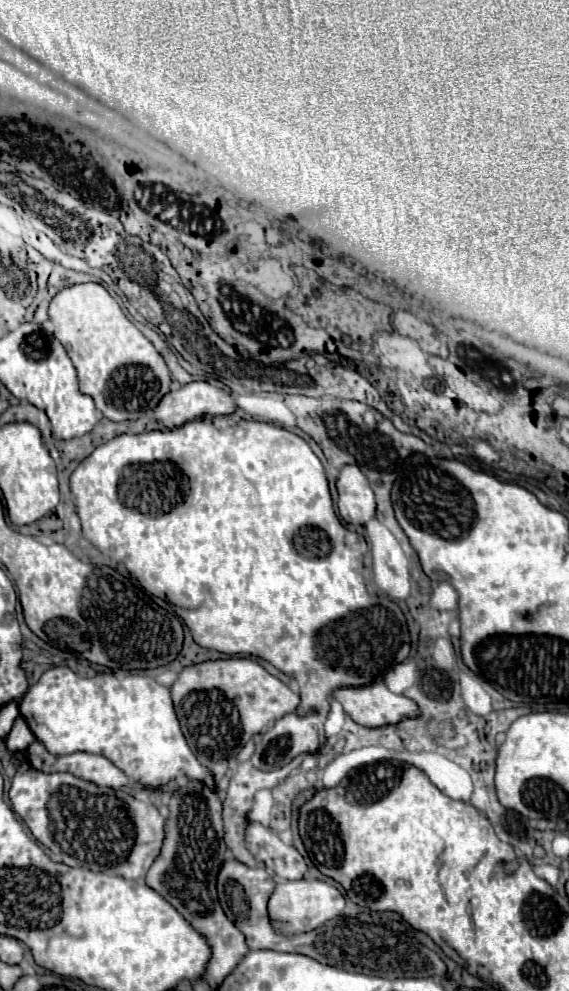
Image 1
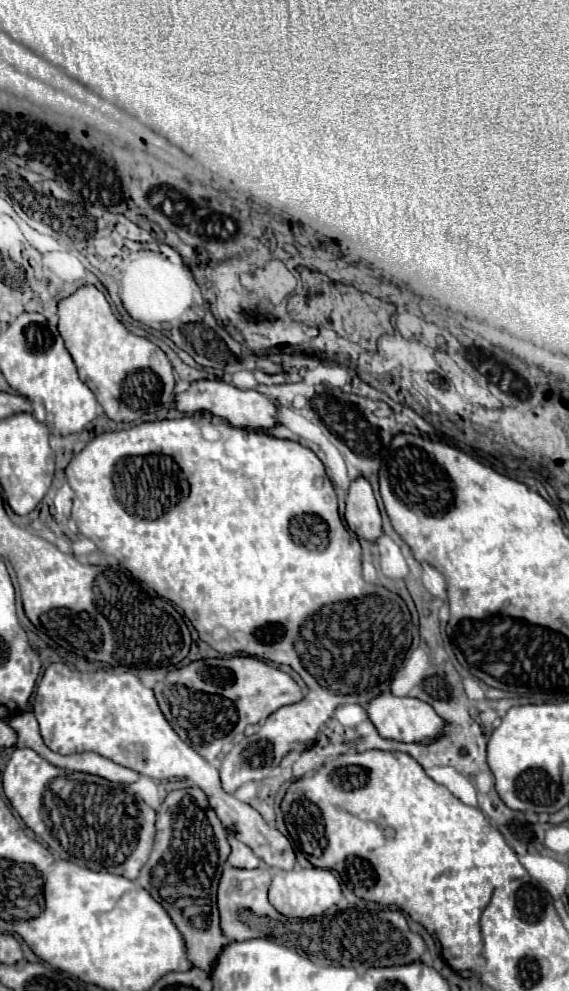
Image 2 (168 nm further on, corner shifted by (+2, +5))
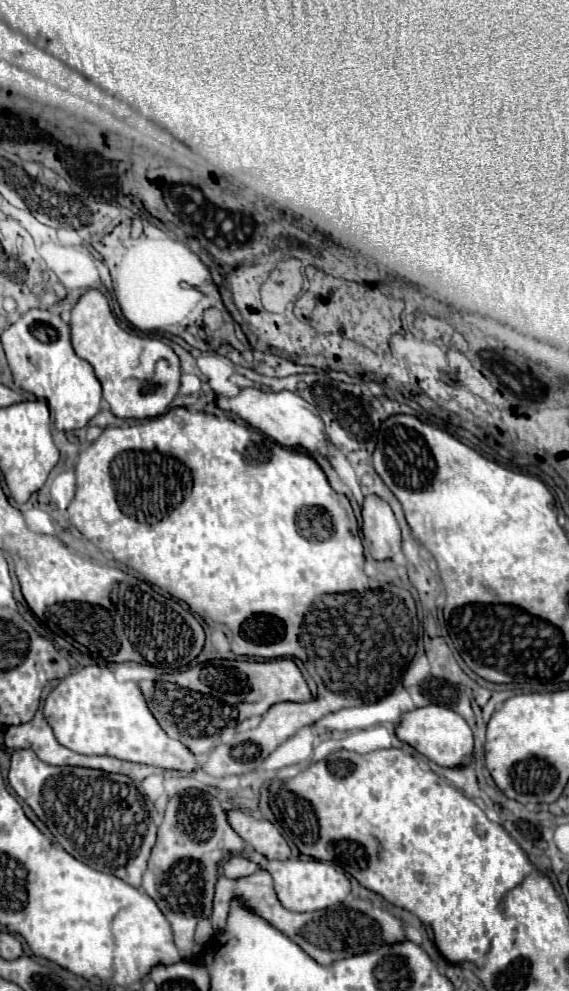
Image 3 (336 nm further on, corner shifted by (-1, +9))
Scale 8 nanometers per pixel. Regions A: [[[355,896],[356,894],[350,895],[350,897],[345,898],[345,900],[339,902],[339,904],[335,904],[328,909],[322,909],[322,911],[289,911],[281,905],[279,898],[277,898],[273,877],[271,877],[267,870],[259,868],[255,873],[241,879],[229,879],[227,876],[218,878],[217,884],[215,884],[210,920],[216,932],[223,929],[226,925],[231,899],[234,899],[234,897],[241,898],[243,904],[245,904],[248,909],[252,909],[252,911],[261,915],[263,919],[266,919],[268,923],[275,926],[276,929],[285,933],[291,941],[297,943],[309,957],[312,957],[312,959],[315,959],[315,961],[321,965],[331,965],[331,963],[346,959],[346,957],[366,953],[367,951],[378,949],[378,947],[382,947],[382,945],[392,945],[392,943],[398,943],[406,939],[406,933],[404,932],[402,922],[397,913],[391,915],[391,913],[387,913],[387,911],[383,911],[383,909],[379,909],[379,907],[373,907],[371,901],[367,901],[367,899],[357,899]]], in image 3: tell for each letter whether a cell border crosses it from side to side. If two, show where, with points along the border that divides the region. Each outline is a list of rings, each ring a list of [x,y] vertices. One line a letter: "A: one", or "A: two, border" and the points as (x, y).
A: one

